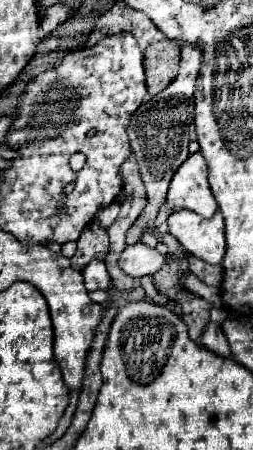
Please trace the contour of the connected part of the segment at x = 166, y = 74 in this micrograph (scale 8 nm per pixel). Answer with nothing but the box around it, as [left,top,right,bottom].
[143,39,181,95]

